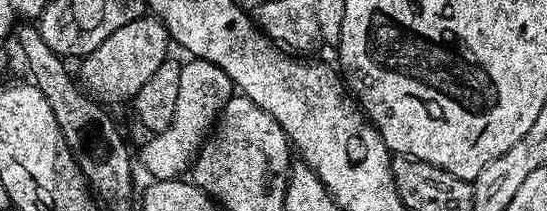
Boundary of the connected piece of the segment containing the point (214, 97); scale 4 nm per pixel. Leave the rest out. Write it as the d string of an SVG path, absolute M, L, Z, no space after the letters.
M193 58L182 65L179 82L179 96L172 115L172 123L160 133L149 136L140 151L139 164L160 181L177 180L193 166L195 158L213 129L217 117L233 94L234 88L226 72L207 60Z

